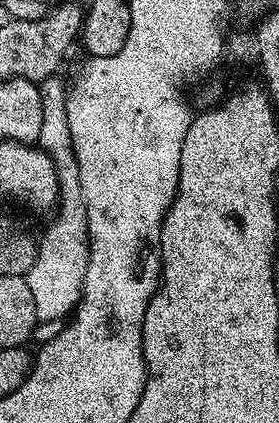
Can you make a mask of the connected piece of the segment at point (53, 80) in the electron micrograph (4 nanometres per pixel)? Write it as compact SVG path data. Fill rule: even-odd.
M58 76L48 77L39 85L41 95L41 129L36 144L54 165L59 185L57 215L48 227L44 237L40 238L35 263L25 275L32 292L37 310L36 320L49 323L57 319L64 320L74 312L83 293L84 275L88 269L88 217L84 199L81 195L80 168L77 167L76 153L73 151L72 132L69 131L67 89Z

